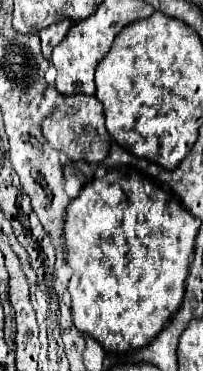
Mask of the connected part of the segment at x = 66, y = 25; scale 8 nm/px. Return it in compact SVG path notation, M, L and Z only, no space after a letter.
M58 21L58 25L50 25L50 29L42 29L42 33L38 33L38 37L42 41L42 55L46 59L50 59L54 45L58 45L64 39L64 35L70 31L72 25L74 25L74 21Z

